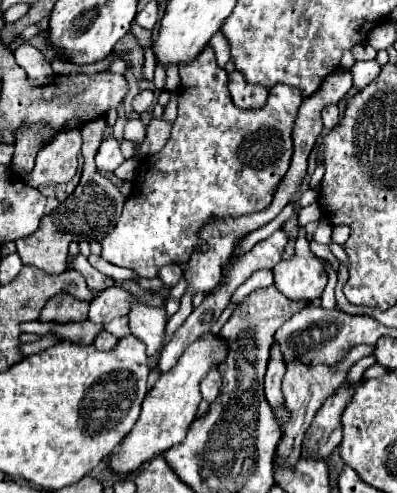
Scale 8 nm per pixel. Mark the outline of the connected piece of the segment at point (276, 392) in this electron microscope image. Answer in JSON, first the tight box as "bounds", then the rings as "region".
{"bounds":[264,344,286,408],"region":[[[274,344],[270,350],[270,362],[268,362],[268,372],[266,372],[266,382],[264,382],[266,400],[270,402],[272,408],[280,408],[284,404],[282,390],[280,390],[284,372],[286,372],[286,368],[282,364],[282,354],[278,350],[278,344]]]}

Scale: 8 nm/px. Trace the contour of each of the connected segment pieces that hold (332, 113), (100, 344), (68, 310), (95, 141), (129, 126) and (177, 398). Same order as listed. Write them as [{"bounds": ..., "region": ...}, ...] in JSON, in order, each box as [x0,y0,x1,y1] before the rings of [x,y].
[{"bounds":[322,106,340,130],"region":[[[326,106],[324,112],[322,112],[322,120],[324,120],[324,126],[326,126],[328,130],[332,130],[332,128],[338,124],[338,120],[340,120],[338,106]]]},{"bounds":[94,332,118,350],"region":[[[100,332],[94,344],[96,344],[98,350],[110,350],[110,348],[114,348],[114,346],[118,344],[118,338],[114,338],[114,336],[108,334],[108,332]]]},{"bounds":[38,294,88,324],"region":[[[58,294],[48,300],[48,304],[42,310],[42,316],[38,318],[40,322],[56,322],[56,324],[66,324],[66,322],[84,322],[88,318],[88,302],[76,300],[74,296],[68,294]]]},{"bounds":[16,118,126,274],"region":[[[104,118],[90,120],[82,126],[82,140],[84,140],[84,144],[82,144],[82,156],[84,156],[82,180],[78,182],[76,190],[54,212],[50,212],[42,218],[38,232],[34,232],[28,238],[16,240],[16,248],[18,248],[18,254],[22,256],[24,264],[36,266],[48,274],[62,274],[66,270],[66,254],[68,254],[68,244],[72,240],[78,240],[78,238],[92,240],[94,232],[96,232],[96,240],[100,242],[106,236],[106,232],[110,232],[114,228],[114,224],[118,222],[122,206],[126,202],[126,196],[118,190],[118,186],[114,186],[106,176],[102,176],[94,164],[94,154],[104,138],[104,128],[106,128]]]},{"bounds":[124,118,146,144],"region":[[[132,118],[132,120],[126,120],[126,128],[124,128],[124,140],[130,140],[134,144],[142,144],[146,136],[146,126],[138,120],[138,118]]]},{"bounds":[108,334,226,476],"region":[[[206,334],[194,344],[188,346],[184,356],[178,360],[178,364],[158,378],[158,382],[152,386],[152,390],[146,394],[146,400],[142,402],[142,412],[138,418],[138,424],[134,426],[134,432],[122,440],[118,454],[108,458],[110,470],[118,476],[128,476],[138,472],[146,460],[152,460],[154,456],[166,452],[174,444],[182,442],[190,422],[196,418],[196,408],[202,400],[200,396],[200,380],[208,374],[208,370],[222,362],[226,356],[226,344],[222,338],[214,334]]]}]

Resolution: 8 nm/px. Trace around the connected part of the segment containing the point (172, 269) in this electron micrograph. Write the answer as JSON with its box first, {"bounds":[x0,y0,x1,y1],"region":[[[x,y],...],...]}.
{"bounds":[158,264,182,286],"region":[[[168,264],[168,266],[162,266],[160,272],[158,272],[158,278],[164,282],[164,284],[170,284],[170,286],[176,286],[178,280],[182,278],[182,270],[178,264]]]}

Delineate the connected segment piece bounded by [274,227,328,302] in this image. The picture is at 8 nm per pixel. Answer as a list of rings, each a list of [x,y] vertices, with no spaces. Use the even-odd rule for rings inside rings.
[[[300,227],[299,235],[296,240],[296,256],[292,260],[280,260],[276,266],[274,266],[274,286],[290,300],[296,300],[296,302],[314,302],[316,298],[322,296],[324,288],[326,288],[326,270],[324,270],[324,264],[320,258],[316,258],[312,252],[310,252],[310,244],[306,240],[306,236],[303,236],[303,227]]]

